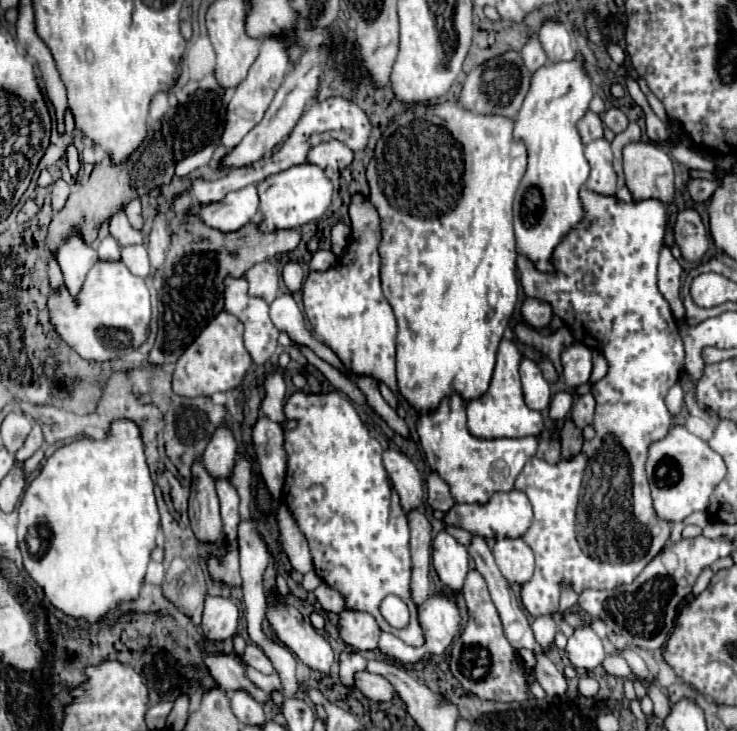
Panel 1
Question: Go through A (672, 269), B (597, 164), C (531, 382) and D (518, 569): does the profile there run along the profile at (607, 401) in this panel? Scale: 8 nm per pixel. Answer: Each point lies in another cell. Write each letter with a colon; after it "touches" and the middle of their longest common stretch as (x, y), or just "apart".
A: touches (659, 290)
B: touches (599, 193)
C: apart
D: touches (533, 557)

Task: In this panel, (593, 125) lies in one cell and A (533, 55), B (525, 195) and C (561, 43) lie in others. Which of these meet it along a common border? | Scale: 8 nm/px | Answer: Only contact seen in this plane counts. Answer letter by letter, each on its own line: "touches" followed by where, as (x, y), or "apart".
A: apart
B: touches (577, 128)
C: apart

